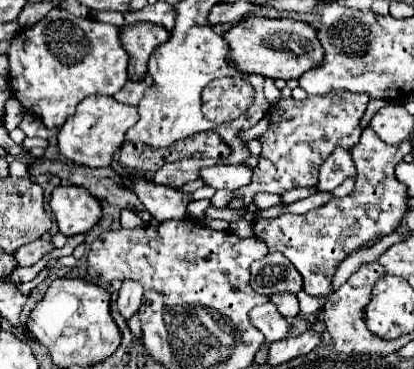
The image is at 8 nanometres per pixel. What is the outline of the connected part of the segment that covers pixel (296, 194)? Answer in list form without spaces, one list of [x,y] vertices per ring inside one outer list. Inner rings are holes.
[[[316,186],[310,188],[296,188],[282,195],[282,202],[289,205],[295,201],[307,198],[309,195],[313,195],[317,192],[318,190]]]

